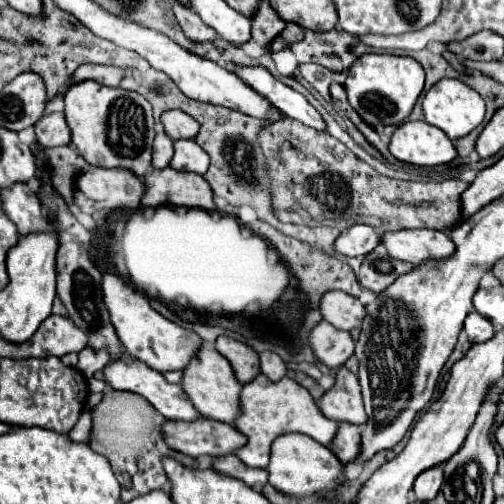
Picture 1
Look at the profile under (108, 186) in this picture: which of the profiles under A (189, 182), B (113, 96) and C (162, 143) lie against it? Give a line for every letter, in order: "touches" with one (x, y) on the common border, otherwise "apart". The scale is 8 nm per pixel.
A: touches (143, 192)
B: touches (117, 167)
C: apart

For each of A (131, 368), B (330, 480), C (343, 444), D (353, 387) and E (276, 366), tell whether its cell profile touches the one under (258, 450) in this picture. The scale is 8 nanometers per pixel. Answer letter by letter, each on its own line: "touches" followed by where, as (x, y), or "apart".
A: apart
B: touches (293, 432)
C: touches (334, 435)
D: touches (325, 415)
E: touches (272, 379)

